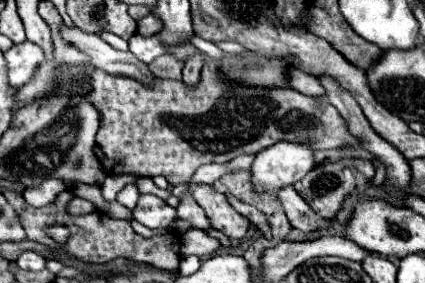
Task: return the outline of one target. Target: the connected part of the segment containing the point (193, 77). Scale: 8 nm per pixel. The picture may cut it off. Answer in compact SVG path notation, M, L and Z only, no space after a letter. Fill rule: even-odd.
M194 55L184 63L184 85L186 87L196 87L200 81L200 69L202 69L202 57Z

